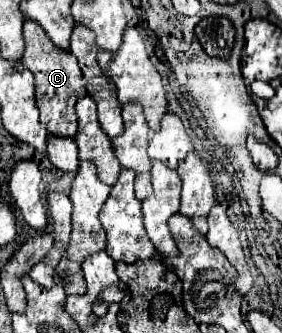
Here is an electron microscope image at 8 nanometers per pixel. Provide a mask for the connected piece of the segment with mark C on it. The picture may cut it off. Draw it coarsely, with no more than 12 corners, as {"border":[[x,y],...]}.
{"border":[[24,21],[20,61],[36,79],[40,123],[74,137],[86,95],[76,57]]}

